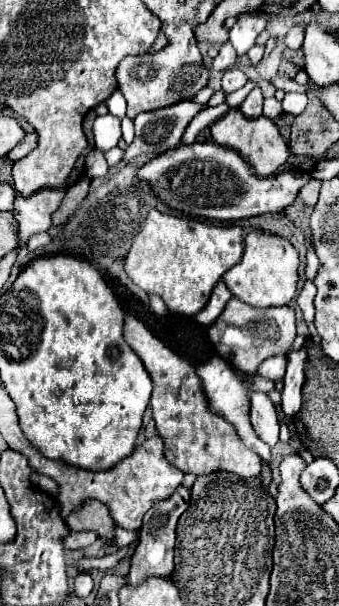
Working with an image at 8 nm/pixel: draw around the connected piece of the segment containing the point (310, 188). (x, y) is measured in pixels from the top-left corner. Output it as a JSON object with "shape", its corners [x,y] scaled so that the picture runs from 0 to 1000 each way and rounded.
{"shape":[[[917,295],[882,318],[888,332],[906,338],[906,342],[929,342],[935,335],[935,322],[941,322],[941,299],[935,295]]]}

